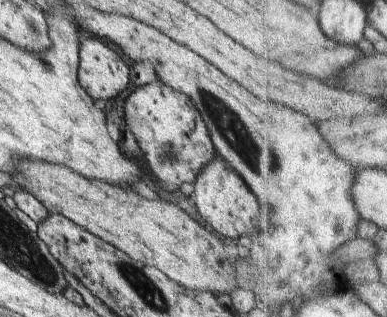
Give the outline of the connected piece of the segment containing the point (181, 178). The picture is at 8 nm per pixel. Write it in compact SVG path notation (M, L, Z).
M155 81L136 89L124 107L126 129L134 134L146 165L162 189L173 192L184 183L194 184L202 167L217 157L206 123L184 93Z

